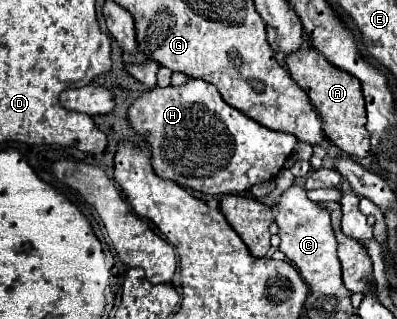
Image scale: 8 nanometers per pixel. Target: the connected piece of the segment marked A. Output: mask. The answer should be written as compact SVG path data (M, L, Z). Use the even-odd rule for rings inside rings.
M301 49L289 55L287 69L289 69L289 75L295 79L295 83L307 93L315 111L319 113L327 139L331 139L341 151L349 155L367 157L369 133L365 129L365 99L361 93L361 83L353 75L327 63L323 55L317 55L317 51L311 51L311 49Z

